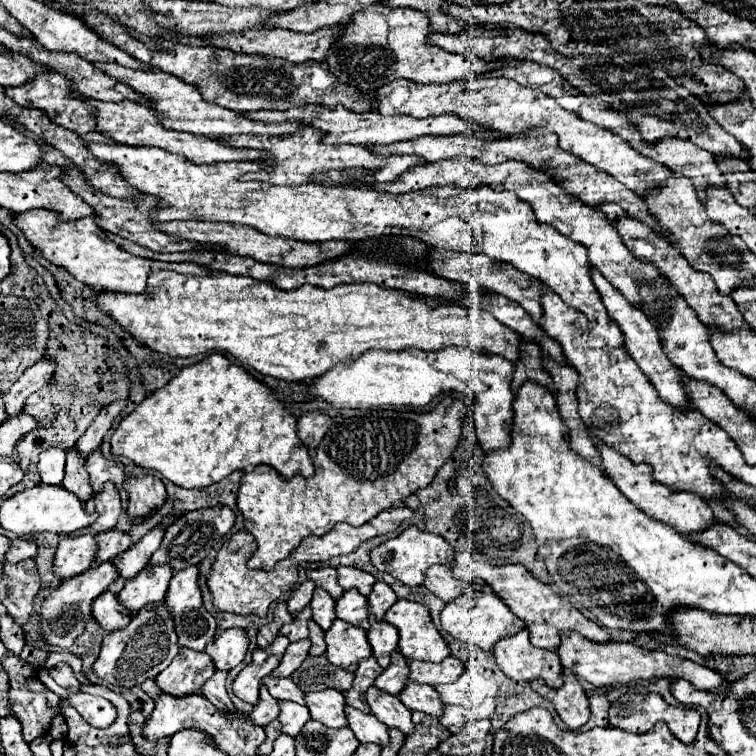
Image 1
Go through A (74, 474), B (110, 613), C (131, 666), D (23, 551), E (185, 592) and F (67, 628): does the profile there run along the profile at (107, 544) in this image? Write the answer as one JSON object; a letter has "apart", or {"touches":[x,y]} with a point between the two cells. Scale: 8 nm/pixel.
{"A":"apart","B":"apart","C":"apart","D":"apart","E":"apart","F":{"touches":[102,563]}}

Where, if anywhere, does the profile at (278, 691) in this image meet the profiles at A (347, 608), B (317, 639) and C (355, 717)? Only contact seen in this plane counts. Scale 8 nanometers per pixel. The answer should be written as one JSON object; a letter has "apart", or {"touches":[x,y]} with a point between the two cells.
{"A":"apart","B":"apart","C":"apart"}

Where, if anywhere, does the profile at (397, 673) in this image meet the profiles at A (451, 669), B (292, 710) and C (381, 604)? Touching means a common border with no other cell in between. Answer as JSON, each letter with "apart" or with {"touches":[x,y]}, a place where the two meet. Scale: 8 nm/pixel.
{"A":{"touches":[408,670]},"B":"apart","C":"apart"}

